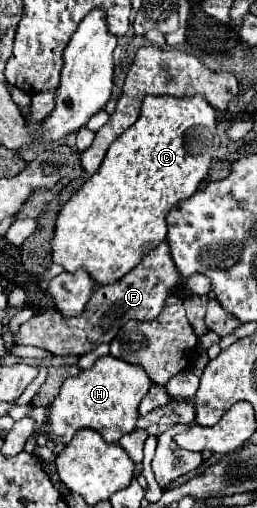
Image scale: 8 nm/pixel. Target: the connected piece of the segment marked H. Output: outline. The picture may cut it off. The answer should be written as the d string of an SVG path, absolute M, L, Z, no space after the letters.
M104 355L100 357L92 369L82 371L78 377L68 377L62 383L58 401L50 405L48 415L48 435L54 441L68 443L78 429L90 427L96 429L104 441L116 443L122 435L134 431L138 421L138 405L142 397L148 393L152 381L146 377L146 371L140 365L130 365L122 359Z

